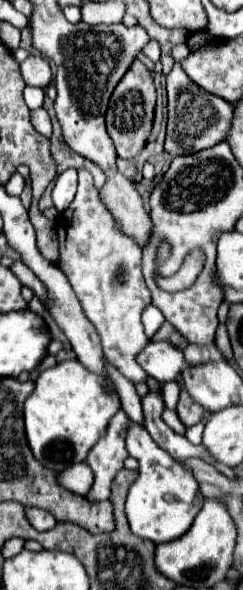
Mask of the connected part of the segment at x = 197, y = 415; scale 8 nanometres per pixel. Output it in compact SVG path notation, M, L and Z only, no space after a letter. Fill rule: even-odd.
M179 378L177 380L177 384L181 386L181 394L179 394L179 404L177 404L177 414L179 414L179 418L181 418L181 422L189 428L189 426L193 426L193 424L197 424L199 420L203 420L203 414L205 414L205 410L195 402L195 400L191 400L191 396L189 396L189 392L187 392L187 388L185 388L185 382L183 382L183 378Z

